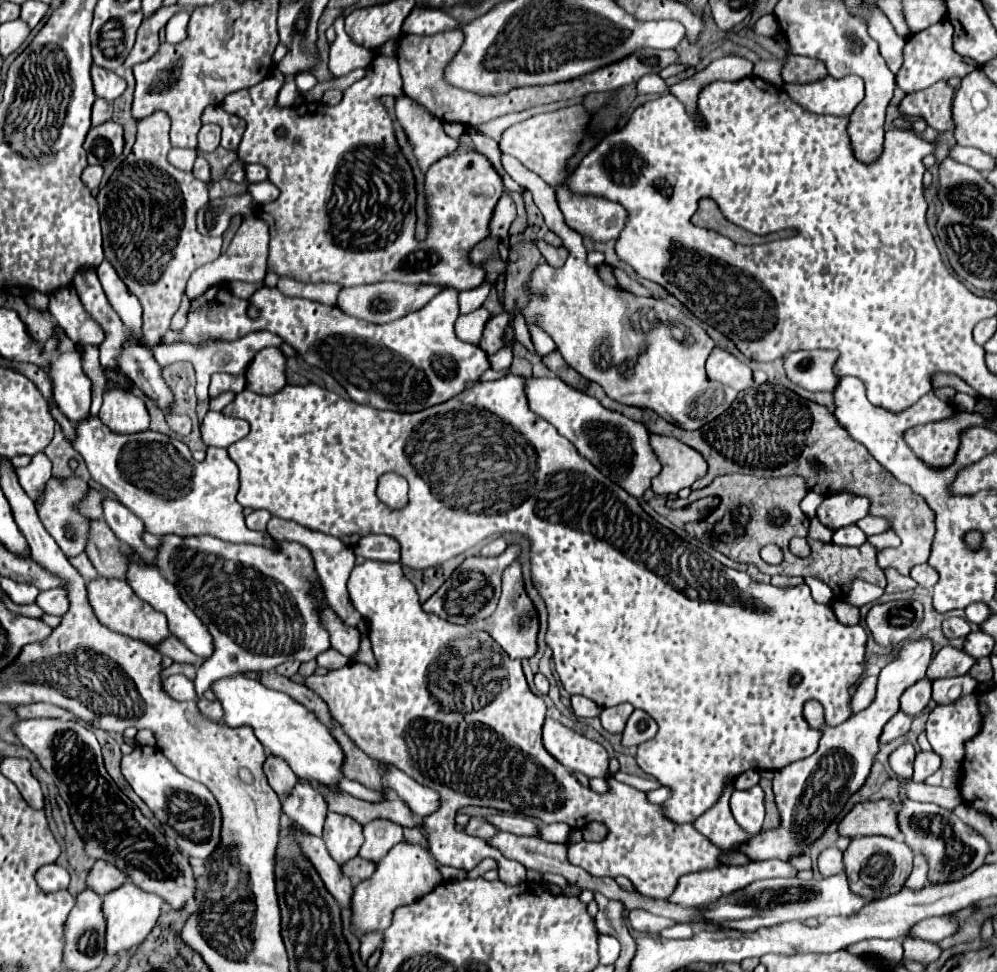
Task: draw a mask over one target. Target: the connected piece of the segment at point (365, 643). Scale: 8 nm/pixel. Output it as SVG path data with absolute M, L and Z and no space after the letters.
M364 633L360 635L360 651L356 651L354 661L362 661L362 663L368 663L370 667L376 667L376 661L374 661L374 655L372 655L372 649L370 649L370 641Z

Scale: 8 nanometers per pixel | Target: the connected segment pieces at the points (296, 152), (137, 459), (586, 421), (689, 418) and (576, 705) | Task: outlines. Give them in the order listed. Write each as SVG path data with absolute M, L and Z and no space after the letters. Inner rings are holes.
M372 67L366 69L364 79L356 81L352 87L348 87L344 91L344 97L338 105L330 107L326 103L304 103L298 107L286 107L280 109L276 107L276 95L280 91L284 83L284 77L280 71L274 71L270 77L266 77L264 81L260 81L254 87L248 89L240 89L234 91L232 95L228 95L224 99L224 103L220 105L224 111L238 115L246 121L246 133L242 137L240 149L238 149L238 157L246 163L260 163L262 167L268 167L268 179L280 189L280 197L272 203L260 205L256 211L256 217L264 219L264 223L268 223L270 227L270 253L268 253L268 273L274 271L278 277L290 277L302 283L334 283L340 287L356 287L356 285L370 285L370 283L382 283L382 281L400 281L400 283L434 283L440 287L452 287L456 291L464 291L464 289L474 289L484 281L484 271L476 265L470 265L468 253L452 253L450 259L440 259L442 255L436 255L438 259L432 257L432 261L426 261L426 265L422 265L418 261L418 265L414 263L410 269L406 269L406 265L410 265L410 255L420 251L420 243L414 239L414 223L416 223L416 213L414 213L414 199L416 199L416 191L414 191L414 175L410 171L410 165L406 163L406 159L402 157L396 139L394 139L394 129L392 129L392 119L388 117L386 109L380 105L380 97L382 95L392 95L392 93L402 93L402 79L400 79L400 71L398 67ZM276 127L284 127L288 131L288 135L284 139L278 139L274 135Z
M88 415L84 423L74 423L74 439L72 447L82 455L86 461L86 467L94 481L98 481L102 487L106 487L114 497L126 505L136 517L148 527L154 535L212 535L222 541L230 543L252 543L262 545L268 549L276 549L278 543L266 533L266 531L252 531L244 523L242 505L236 501L238 493L238 467L228 457L226 449L210 447L208 455L202 463L194 461L190 449L180 439L172 439L168 435L156 433L156 431L142 431L134 435L116 435L108 427L102 425L102 421L96 415Z
M558 377L526 379L526 399L536 415L552 423L560 435L578 447L580 457L588 459L624 491L642 499L644 491L650 487L650 479L660 471L660 463L648 443L648 429L642 423L604 409L594 397L572 389Z
M568 225L564 231L562 239L570 255L560 269L552 269L544 261L536 265L532 281L528 285L530 303L522 309L526 321L538 323L542 329L546 329L564 361L588 381L598 383L604 393L618 403L652 409L662 419L682 429L700 429L724 413L736 399L736 391L722 383L710 381L704 371L704 363L714 349L714 341L708 337L708 333L694 319L686 317L682 311L660 299L638 297L624 289L614 289L602 283L596 269L586 265L586 249L582 245L582 237Z
M572 695L570 701L572 701L572 711L578 717L598 717L600 711L602 711L594 701L590 701L586 697L580 697L580 695Z

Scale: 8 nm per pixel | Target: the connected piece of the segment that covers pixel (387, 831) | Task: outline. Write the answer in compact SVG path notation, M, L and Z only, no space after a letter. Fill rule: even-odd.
M370 821L364 825L364 845L360 847L360 857L368 859L372 863L380 861L396 843L404 839L402 827L392 821Z

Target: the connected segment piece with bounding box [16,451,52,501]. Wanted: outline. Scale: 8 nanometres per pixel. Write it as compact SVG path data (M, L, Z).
M40 451L40 455L32 457L28 467L17 468L16 473L18 473L18 481L24 487L24 491L36 501L42 495L50 475L52 475L52 463L48 461L46 453Z

